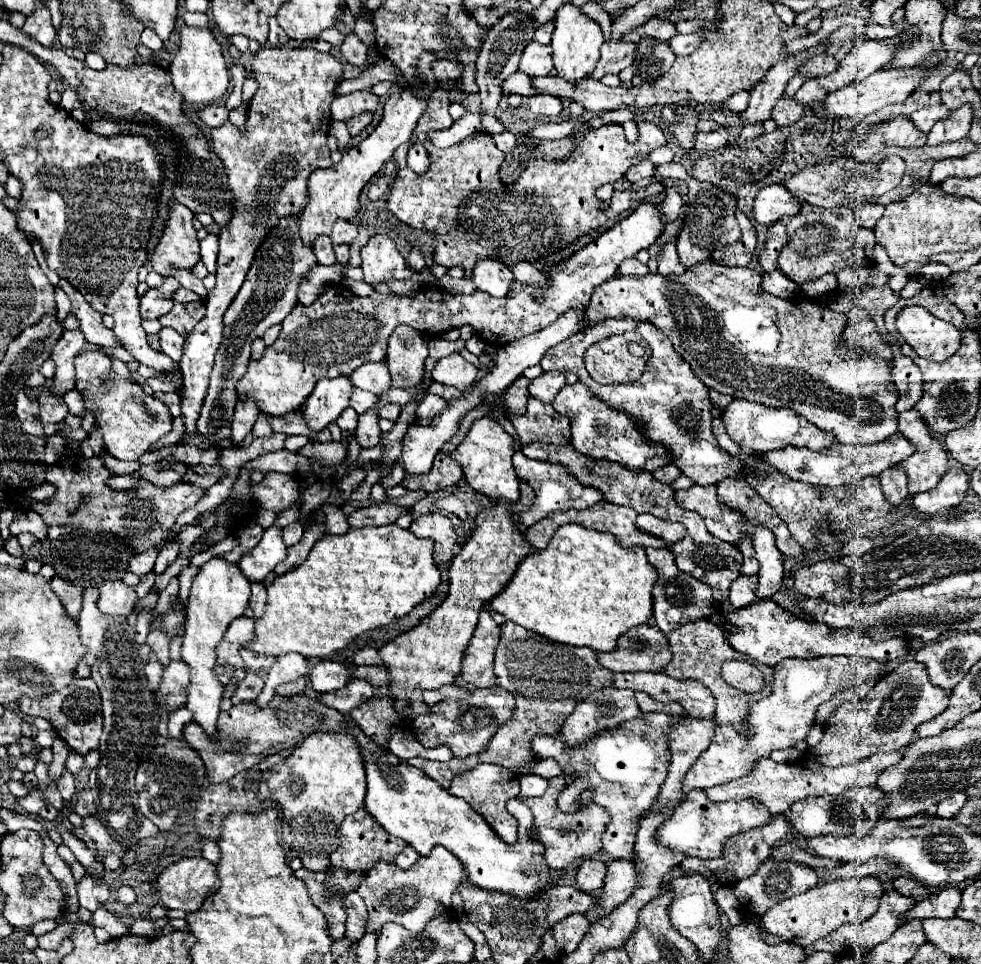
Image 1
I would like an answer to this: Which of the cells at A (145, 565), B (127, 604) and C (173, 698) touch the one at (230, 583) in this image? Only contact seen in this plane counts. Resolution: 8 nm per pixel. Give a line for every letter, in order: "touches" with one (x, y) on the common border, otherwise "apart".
A: apart
B: apart
C: touches (188, 679)

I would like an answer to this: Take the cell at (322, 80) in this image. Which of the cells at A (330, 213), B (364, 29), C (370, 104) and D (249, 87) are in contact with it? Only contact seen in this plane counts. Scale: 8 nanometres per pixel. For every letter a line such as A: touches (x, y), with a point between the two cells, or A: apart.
A: touches (307, 183)
B: apart
C: touches (329, 108)
D: touches (257, 85)

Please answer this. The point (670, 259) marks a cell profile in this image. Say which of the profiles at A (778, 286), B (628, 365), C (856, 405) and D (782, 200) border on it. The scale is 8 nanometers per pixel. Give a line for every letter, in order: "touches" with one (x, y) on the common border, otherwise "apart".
A: apart
B: apart
C: touches (672, 274)
D: apart

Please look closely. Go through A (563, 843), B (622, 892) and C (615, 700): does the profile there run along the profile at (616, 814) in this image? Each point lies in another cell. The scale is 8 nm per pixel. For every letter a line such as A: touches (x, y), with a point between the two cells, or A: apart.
A: touches (608, 822)
B: touches (622, 858)
C: touches (595, 735)

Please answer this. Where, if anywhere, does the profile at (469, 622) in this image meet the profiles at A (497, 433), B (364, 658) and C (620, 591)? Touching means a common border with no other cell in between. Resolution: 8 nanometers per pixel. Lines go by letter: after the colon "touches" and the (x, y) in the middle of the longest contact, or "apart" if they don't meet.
A: touches (511, 501)
B: touches (380, 657)
C: touches (512, 576)

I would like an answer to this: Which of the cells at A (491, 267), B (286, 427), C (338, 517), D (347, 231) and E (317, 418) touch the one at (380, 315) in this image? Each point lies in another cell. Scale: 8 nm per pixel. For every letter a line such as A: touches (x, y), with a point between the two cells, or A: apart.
A: touches (496, 296)
B: touches (284, 414)
C: apart
D: apart
E: touches (317, 383)

